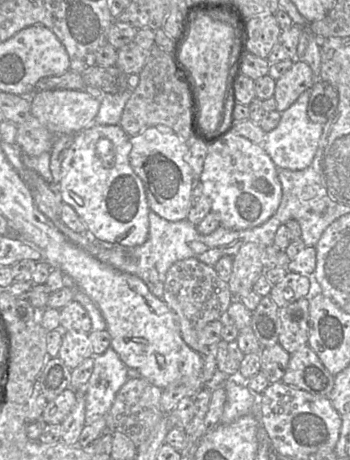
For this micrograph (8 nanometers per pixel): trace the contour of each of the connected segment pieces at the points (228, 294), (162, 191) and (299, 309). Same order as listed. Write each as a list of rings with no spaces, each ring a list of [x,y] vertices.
[[[195,258],[174,263],[166,273],[162,300],[174,314],[183,340],[192,350],[209,353],[209,347],[216,347],[223,340],[221,333],[233,294],[228,282],[212,266]]]
[[[163,126],[144,129],[130,136],[129,142],[130,165],[143,183],[150,210],[171,222],[187,219],[194,187],[194,174],[188,163],[189,143]]]
[[[301,298],[279,308],[280,334],[278,344],[289,354],[307,345],[309,336],[309,300]]]

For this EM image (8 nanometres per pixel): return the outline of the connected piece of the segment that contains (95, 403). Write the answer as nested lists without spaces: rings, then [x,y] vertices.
[[[113,348],[94,357],[93,372],[85,386],[85,425],[108,414],[117,392],[127,380],[128,367]]]

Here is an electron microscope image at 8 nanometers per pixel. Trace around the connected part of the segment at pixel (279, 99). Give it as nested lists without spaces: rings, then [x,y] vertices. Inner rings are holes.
[[[293,61],[291,68],[276,80],[273,95],[277,103],[276,110],[281,113],[288,109],[304,91],[310,90],[316,79],[305,61]]]

